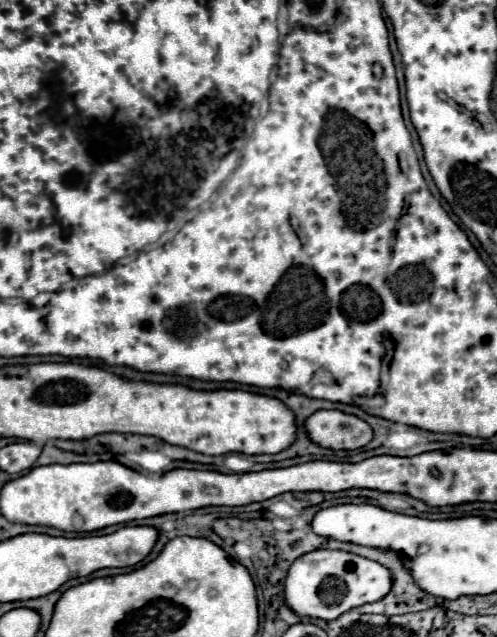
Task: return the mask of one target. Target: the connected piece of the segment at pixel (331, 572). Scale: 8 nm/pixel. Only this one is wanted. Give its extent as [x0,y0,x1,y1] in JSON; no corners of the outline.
[284,550,390,620]

